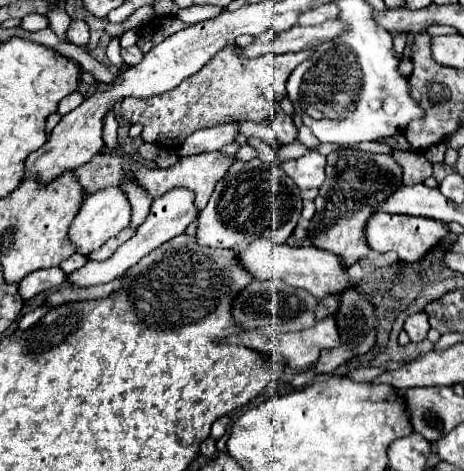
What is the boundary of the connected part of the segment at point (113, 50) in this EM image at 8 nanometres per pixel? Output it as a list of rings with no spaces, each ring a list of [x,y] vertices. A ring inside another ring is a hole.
[[[111,39],[109,47],[107,47],[107,57],[109,57],[109,61],[117,67],[117,71],[123,69],[123,59],[121,59],[119,51],[121,51],[121,47],[119,47],[119,39]]]

